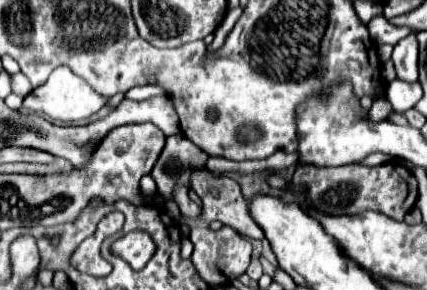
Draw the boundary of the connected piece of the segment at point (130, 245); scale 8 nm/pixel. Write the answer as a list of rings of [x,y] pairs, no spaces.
[[[143,231],[127,233],[111,247],[111,253],[125,259],[135,271],[141,271],[145,267],[145,263],[151,259],[153,251],[155,251],[155,245],[153,245],[151,237]]]

